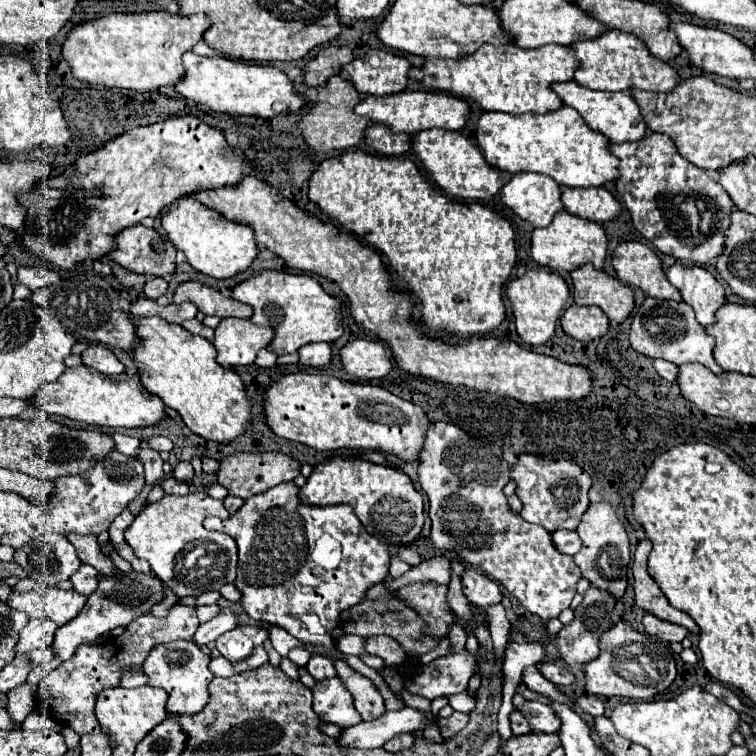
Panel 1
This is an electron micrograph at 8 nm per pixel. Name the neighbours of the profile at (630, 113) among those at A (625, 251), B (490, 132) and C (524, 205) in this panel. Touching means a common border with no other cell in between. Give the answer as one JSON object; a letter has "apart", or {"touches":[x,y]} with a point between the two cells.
{"A":"apart","B":{"touches":[587,124]},"C":"apart"}

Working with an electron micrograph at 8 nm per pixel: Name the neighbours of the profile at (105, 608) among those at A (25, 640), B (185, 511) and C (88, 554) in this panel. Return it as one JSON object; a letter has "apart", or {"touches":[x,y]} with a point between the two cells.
{"A":{"touches":[55,635]},"B":{"touches":[160,579]},"C":{"touches":[108,574]}}

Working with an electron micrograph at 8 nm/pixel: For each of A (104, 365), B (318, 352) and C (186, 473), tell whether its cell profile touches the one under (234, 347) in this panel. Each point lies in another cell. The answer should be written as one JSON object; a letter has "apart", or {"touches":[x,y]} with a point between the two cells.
{"A":"apart","B":"apart","C":"apart"}

